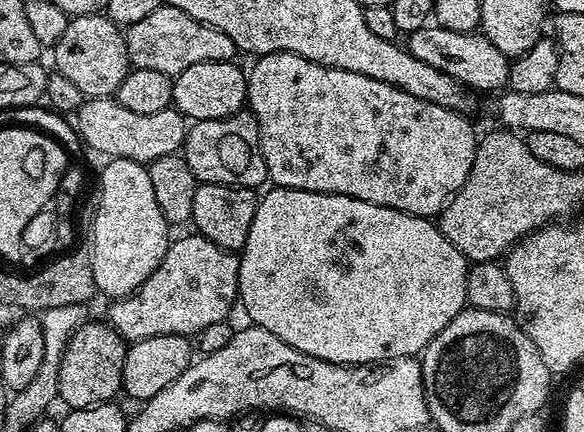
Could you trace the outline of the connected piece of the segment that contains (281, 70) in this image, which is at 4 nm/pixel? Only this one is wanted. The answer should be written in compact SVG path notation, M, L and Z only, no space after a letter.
M264 53L255 61L258 62L246 73L246 105L249 112L253 113L254 118L258 120L258 134L266 164L266 175L277 188L348 195L364 203L376 203L380 207L392 207L401 213L434 219L445 209L446 202L468 179L479 143L479 138L474 137L469 116L452 111L448 107L440 107L436 103L416 99L416 95L408 95L408 91L400 91L388 83L380 83L380 79L368 79L368 75L360 75L356 71L333 69L327 65L309 61L299 53Z

